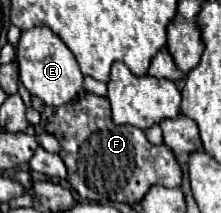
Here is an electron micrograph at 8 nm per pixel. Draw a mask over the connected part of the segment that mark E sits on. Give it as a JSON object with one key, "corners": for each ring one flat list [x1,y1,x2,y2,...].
{"corners":[[35,27,31,31,21,33,17,47,17,61,21,71,21,83,33,97,39,97,47,107,61,107,67,101,73,101,83,91,83,73,73,53,47,27]]}

